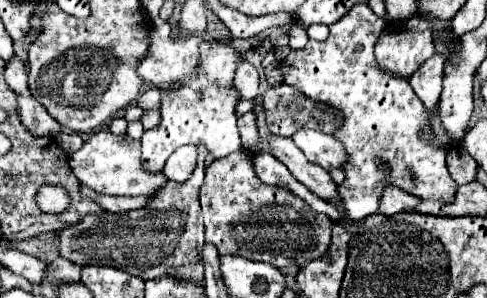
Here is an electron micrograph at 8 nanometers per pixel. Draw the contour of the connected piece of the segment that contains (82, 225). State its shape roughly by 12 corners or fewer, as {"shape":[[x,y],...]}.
{"shape":[[187,182],[141,210],[83,216],[59,254],[143,280],[203,282],[199,193]]}

